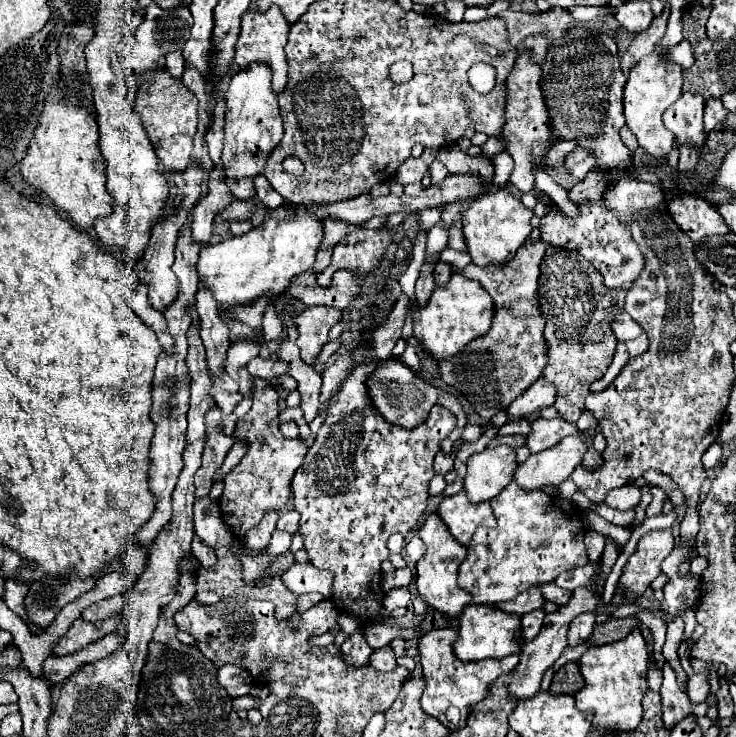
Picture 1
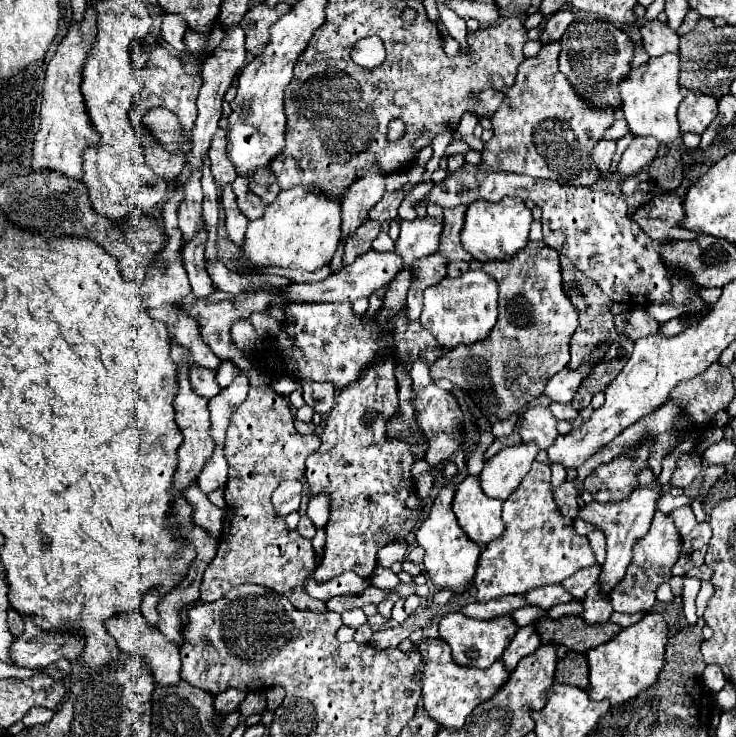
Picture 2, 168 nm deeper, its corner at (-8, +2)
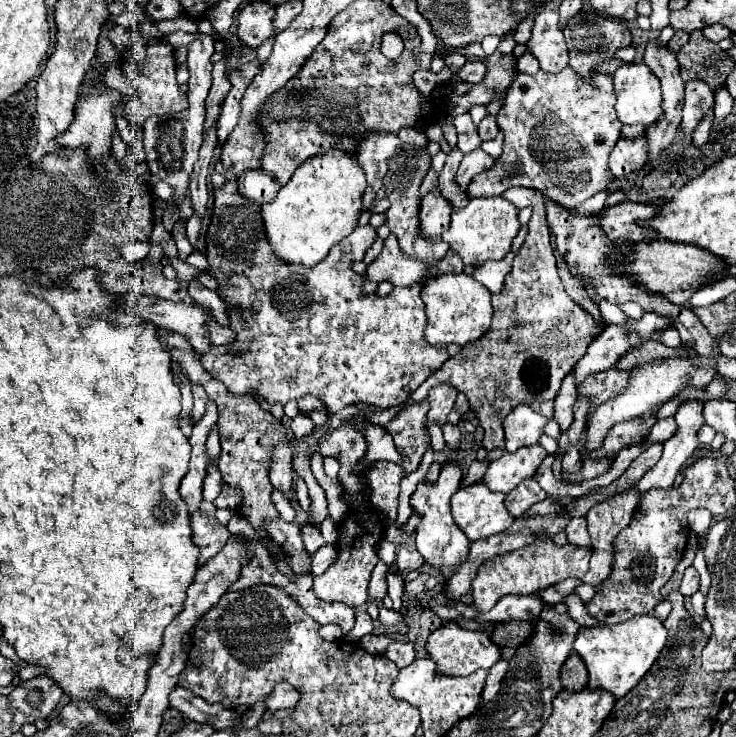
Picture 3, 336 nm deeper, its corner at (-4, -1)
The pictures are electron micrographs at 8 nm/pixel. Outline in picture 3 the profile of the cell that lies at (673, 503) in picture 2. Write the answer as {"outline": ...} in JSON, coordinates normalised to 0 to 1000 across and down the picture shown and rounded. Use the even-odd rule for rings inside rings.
{"outline":[[[944,691],[936,696],[936,712],[947,726],[958,726],[969,710],[969,699],[958,691]]]}

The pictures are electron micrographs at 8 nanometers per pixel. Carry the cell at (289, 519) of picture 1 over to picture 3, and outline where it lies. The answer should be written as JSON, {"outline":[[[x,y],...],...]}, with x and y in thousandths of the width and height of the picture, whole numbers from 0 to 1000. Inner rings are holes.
{"outline":[[[417,710],[417,712],[412,712],[409,715],[409,726],[412,726],[412,737],[414,737],[414,745],[425,753],[433,742],[439,742],[442,739],[442,734],[439,734],[439,726],[433,723],[433,718],[428,715],[428,712],[423,712],[423,710]]]}

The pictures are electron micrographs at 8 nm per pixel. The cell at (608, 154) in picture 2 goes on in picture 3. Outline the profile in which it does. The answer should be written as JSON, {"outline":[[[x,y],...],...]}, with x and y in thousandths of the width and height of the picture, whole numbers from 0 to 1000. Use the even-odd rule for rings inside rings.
{"outline":[[[841,189],[827,210],[827,229],[836,240],[849,240],[879,224],[882,205],[876,189]]]}

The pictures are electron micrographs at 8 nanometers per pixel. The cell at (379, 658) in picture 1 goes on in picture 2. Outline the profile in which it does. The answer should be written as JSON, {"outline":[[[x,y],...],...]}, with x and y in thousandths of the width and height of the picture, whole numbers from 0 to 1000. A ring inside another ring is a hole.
{"outline":[[[556,836],[553,844],[542,847],[542,849],[534,849],[534,852],[523,852],[523,855],[515,855],[504,863],[501,874],[510,877],[512,882],[523,882],[523,879],[539,879],[545,868],[556,866],[558,855],[564,855],[564,841],[561,836]]]}

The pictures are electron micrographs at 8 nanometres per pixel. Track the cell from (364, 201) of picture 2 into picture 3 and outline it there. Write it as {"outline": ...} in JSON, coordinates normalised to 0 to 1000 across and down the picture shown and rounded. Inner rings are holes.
{"outline":[[[496,180],[490,202],[485,202],[485,216],[499,237],[499,259],[493,265],[493,281],[504,281],[510,262],[520,254],[520,240],[526,235],[526,216],[545,208],[545,191],[537,180]]]}

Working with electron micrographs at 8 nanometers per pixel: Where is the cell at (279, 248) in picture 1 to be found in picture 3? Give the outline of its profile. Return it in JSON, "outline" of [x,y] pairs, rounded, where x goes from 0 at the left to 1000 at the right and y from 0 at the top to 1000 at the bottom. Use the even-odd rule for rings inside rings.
{"outline":[[[447,202],[447,205],[450,208],[436,208],[436,210],[428,210],[420,218],[414,218],[414,224],[409,224],[409,229],[404,229],[404,235],[395,240],[393,251],[387,251],[379,259],[376,270],[357,278],[355,289],[360,297],[363,324],[371,332],[374,346],[379,351],[385,351],[387,357],[425,362],[447,343],[447,338],[452,332],[458,332],[463,324],[469,324],[485,308],[488,292],[493,286],[490,267],[499,256],[496,235],[493,235],[485,213],[474,213],[474,208],[469,208],[463,202]]]}

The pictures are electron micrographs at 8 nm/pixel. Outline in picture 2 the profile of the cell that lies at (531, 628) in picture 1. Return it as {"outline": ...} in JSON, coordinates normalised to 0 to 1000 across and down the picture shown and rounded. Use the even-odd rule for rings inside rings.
{"outline":[[[724,847],[705,852],[700,866],[694,868],[694,874],[689,877],[689,882],[683,887],[683,898],[686,898],[689,909],[697,909],[711,890],[724,887],[732,877],[735,877],[735,866],[730,866],[730,855],[724,855]]]}

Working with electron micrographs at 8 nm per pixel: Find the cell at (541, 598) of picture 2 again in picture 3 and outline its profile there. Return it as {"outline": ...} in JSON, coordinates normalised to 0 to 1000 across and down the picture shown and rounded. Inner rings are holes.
{"outline":[[[681,810],[664,832],[651,832],[651,845],[681,845],[681,843],[727,843],[738,826],[738,815],[727,810]]]}

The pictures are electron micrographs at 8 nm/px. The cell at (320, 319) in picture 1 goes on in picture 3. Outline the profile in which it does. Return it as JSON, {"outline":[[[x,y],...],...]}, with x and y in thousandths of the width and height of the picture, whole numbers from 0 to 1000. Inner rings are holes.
{"outline":[[[308,243],[306,251],[300,256],[289,256],[289,262],[292,275],[279,327],[284,362],[279,368],[243,354],[240,335],[235,332],[232,316],[221,303],[211,305],[202,327],[221,332],[221,341],[238,362],[243,379],[265,381],[273,370],[295,379],[295,398],[308,411],[306,425],[311,444],[319,449],[319,463],[300,471],[287,471],[284,479],[273,482],[273,493],[276,501],[287,512],[306,520],[314,533],[352,533],[352,539],[363,541],[368,550],[376,544],[390,547],[395,541],[406,541],[409,536],[425,536],[436,541],[450,560],[482,547],[529,555],[548,550],[556,536],[610,487],[605,468],[583,468],[577,463],[577,414],[569,403],[569,384],[558,389],[537,389],[526,403],[493,398],[493,376],[485,373],[477,360],[490,354],[496,341],[512,324],[507,308],[485,308],[474,322],[469,322],[469,327],[452,335],[447,349],[442,349],[433,360],[412,365],[412,360],[393,360],[371,349],[371,338],[365,338],[365,327],[360,327],[355,278],[327,267],[319,243]]]}

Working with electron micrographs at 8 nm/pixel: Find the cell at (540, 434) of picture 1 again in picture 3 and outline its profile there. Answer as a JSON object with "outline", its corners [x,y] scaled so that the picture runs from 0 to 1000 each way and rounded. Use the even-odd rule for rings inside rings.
{"outline":[[[702,550],[702,555],[697,555],[683,571],[689,612],[702,612],[705,607],[730,601],[738,590],[740,574],[743,569],[727,560],[719,550]]]}

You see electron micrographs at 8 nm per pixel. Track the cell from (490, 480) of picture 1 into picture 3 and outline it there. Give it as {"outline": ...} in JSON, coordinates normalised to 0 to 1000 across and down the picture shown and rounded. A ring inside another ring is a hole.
{"outline":[[[732,601],[721,604],[721,607],[708,607],[700,615],[686,612],[678,623],[664,628],[656,655],[667,666],[692,669],[711,650],[724,647],[740,620],[743,620],[743,615],[740,615],[740,609],[735,609]]]}

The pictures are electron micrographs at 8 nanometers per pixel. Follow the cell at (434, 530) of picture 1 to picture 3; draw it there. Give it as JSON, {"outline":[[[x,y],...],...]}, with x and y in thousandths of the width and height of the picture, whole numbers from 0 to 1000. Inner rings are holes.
{"outline":[[[610,623],[602,634],[599,642],[594,647],[594,653],[580,653],[572,650],[572,655],[567,655],[564,669],[558,672],[558,688],[564,696],[572,696],[572,710],[564,718],[567,726],[567,748],[577,756],[577,761],[596,772],[605,783],[615,780],[626,764],[635,758],[637,753],[637,739],[640,734],[632,729],[632,723],[618,712],[615,699],[613,699],[613,672],[624,664],[629,650],[629,639],[624,636],[624,631]]]}

